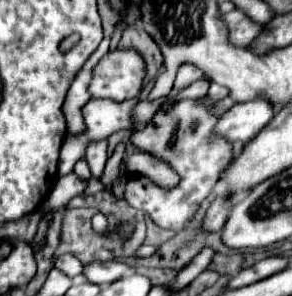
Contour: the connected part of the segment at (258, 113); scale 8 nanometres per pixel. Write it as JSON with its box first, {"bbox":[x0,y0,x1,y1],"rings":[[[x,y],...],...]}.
{"bbox":[213,99,273,145],"rings":[[[263,99],[251,103],[235,103],[231,111],[219,117],[213,135],[225,137],[231,145],[245,145],[267,125],[271,117],[273,107]]]}

